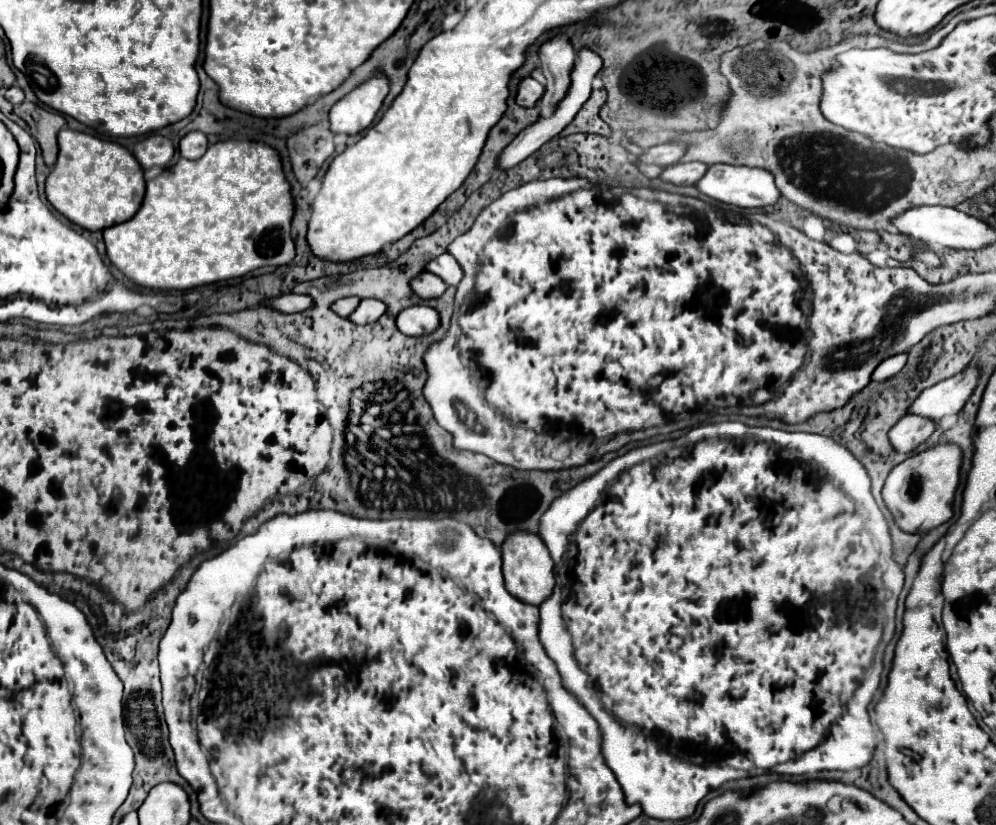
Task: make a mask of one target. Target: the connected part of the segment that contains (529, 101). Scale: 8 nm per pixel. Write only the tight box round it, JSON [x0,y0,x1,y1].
[516,76,544,108]

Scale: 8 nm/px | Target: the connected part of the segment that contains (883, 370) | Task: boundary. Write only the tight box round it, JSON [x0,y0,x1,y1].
[872,354,908,380]

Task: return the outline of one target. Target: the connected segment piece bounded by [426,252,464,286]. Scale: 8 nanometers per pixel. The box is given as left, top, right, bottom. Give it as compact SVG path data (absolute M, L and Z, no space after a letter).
M446 252L446 254L438 256L436 260L432 260L426 270L440 276L448 286L458 286L460 280L464 278L464 272L462 272L460 264L456 262L456 258L450 252Z

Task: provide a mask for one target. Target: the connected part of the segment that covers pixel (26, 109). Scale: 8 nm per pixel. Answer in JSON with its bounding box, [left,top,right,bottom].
[14,102,66,166]

